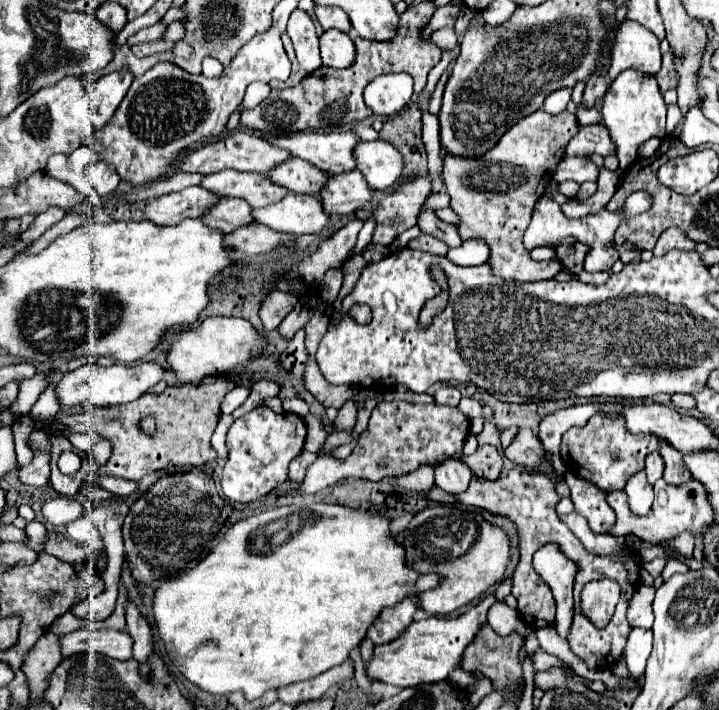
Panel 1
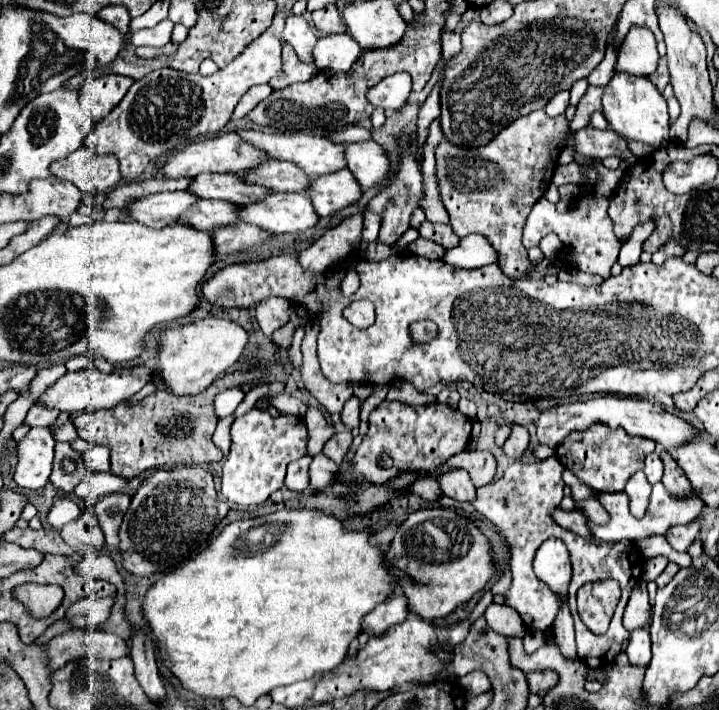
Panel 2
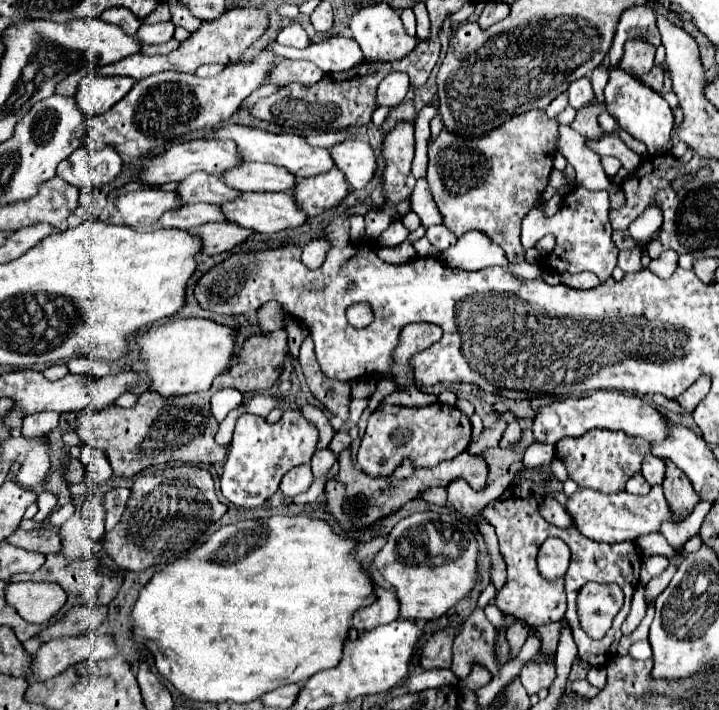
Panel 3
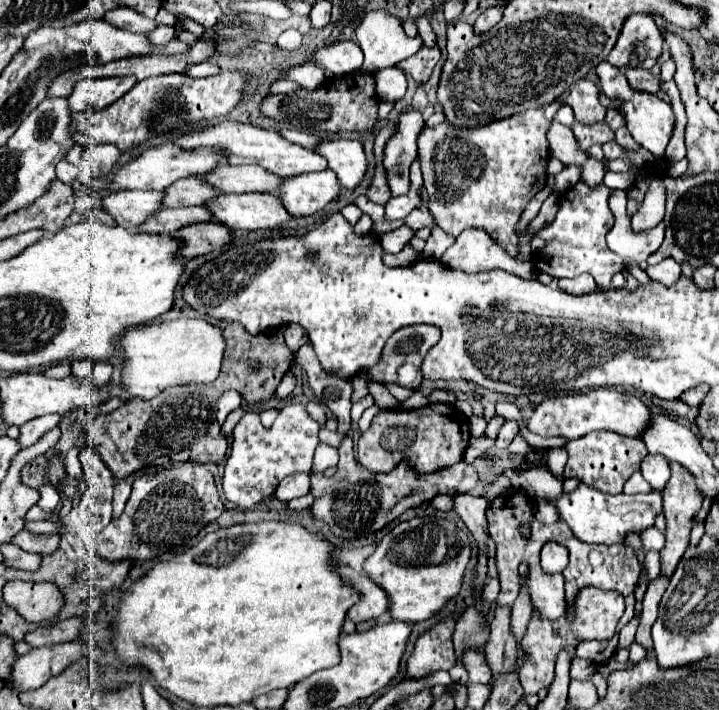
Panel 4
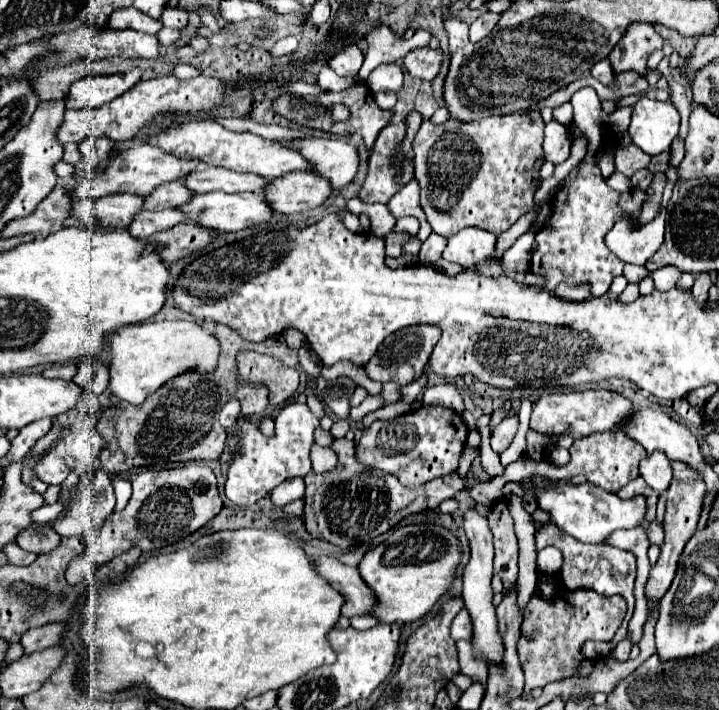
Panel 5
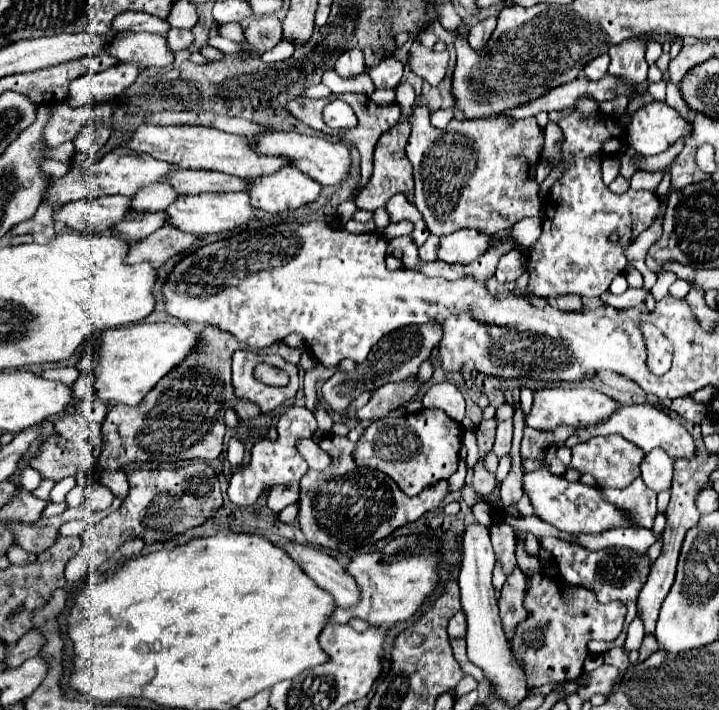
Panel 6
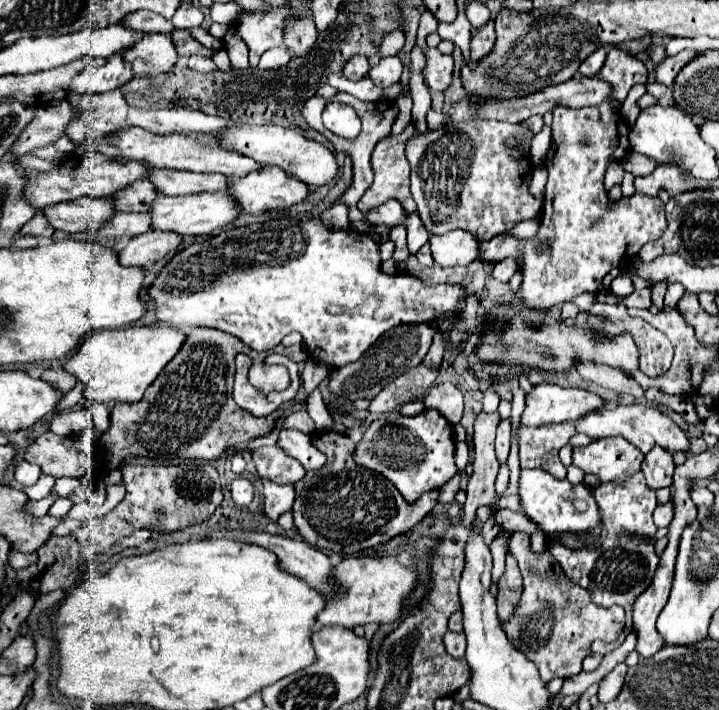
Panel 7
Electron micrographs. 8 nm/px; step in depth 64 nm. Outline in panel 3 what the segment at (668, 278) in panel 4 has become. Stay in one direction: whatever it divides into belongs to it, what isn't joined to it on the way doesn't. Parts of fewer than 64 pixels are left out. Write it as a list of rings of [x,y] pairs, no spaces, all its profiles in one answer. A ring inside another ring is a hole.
[[[666,250],[660,254],[660,258],[650,262],[650,268],[660,276],[660,278],[668,278],[674,268],[678,266],[678,254],[674,250]]]

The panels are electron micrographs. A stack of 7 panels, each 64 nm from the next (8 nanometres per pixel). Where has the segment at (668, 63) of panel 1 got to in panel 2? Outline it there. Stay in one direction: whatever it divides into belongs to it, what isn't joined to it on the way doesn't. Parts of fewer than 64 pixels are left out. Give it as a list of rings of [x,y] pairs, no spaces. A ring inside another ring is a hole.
[[[660,58],[660,64],[658,64],[658,70],[654,72],[654,74],[650,74],[648,76],[654,84],[656,84],[656,88],[660,90],[660,92],[664,92],[664,88],[666,88],[666,84],[670,84],[670,72],[668,72],[668,58]]]

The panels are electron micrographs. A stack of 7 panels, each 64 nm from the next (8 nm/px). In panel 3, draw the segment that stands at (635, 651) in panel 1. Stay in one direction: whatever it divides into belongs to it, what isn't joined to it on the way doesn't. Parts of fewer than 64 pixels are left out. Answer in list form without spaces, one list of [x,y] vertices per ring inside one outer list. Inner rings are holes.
[[[638,640],[630,646],[630,656],[634,660],[648,660],[652,658],[652,650],[650,650],[650,642],[648,640]]]

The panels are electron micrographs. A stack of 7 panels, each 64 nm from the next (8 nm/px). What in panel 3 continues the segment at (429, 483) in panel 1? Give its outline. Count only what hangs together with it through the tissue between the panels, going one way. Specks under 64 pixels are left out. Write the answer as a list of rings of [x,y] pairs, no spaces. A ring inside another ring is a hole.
[[[428,486],[424,488],[424,492],[420,494],[422,500],[430,502],[430,504],[438,504],[438,506],[444,506],[446,504],[446,490],[440,488],[440,486]]]

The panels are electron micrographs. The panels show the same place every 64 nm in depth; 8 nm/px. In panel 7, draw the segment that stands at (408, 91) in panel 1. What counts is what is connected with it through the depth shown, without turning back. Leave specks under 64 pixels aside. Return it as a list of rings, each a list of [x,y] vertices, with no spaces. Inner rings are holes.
[[[398,56],[382,58],[380,64],[378,64],[376,68],[372,68],[368,74],[370,74],[372,82],[374,82],[378,88],[390,88],[392,84],[400,82],[400,76],[402,76],[402,62],[400,62]]]

